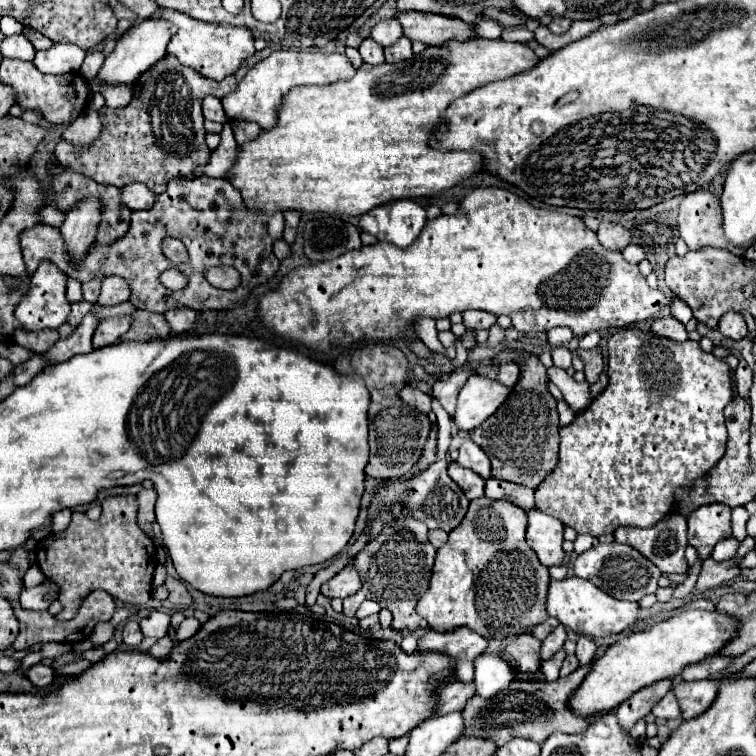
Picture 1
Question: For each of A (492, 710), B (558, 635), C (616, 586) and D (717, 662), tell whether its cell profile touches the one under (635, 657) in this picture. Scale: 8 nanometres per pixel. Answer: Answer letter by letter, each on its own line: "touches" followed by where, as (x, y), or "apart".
A: touches (570, 698)
B: apart
C: apart
D: touches (698, 661)

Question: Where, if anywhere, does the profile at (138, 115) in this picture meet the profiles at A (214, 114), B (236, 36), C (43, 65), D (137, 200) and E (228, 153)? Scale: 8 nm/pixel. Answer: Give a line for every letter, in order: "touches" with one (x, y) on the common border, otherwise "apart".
A: touches (203, 100)
B: touches (192, 68)
C: apart
D: touches (141, 183)
E: touches (199, 166)

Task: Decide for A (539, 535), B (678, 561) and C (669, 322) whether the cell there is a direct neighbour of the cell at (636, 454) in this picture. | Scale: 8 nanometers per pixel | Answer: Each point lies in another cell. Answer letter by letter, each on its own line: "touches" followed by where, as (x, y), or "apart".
A: touches (552, 516)
B: touches (642, 527)
C: touches (668, 337)

